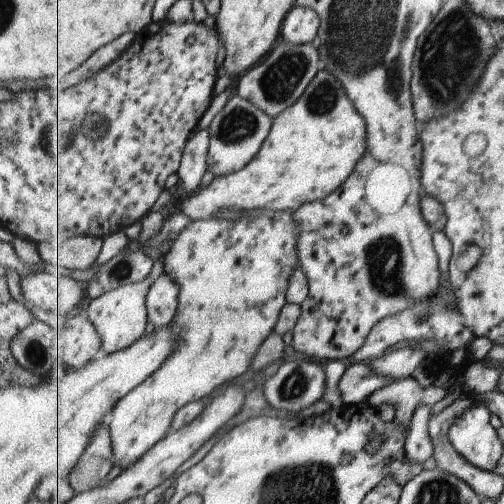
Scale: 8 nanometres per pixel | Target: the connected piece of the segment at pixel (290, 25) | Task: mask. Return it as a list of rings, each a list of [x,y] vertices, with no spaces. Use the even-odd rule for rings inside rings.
[[[295,4],[284,20],[281,35],[293,44],[316,43],[320,26],[320,16],[314,8]]]

